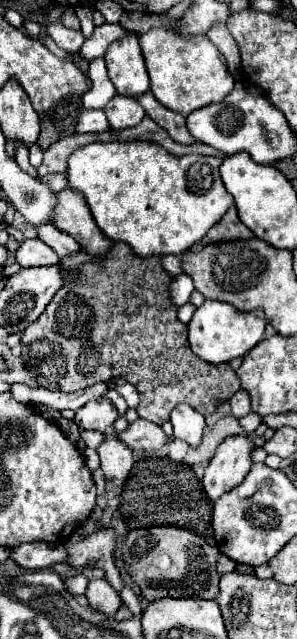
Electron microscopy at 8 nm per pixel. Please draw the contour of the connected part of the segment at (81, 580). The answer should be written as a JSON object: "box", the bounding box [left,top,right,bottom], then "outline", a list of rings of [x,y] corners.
{"box":[67,573,89,595],"outline":[[[81,573],[81,575],[73,577],[73,579],[69,579],[69,581],[67,581],[67,587],[69,587],[69,591],[73,591],[75,595],[81,595],[81,593],[85,593],[87,583],[89,583],[89,579]]]}

